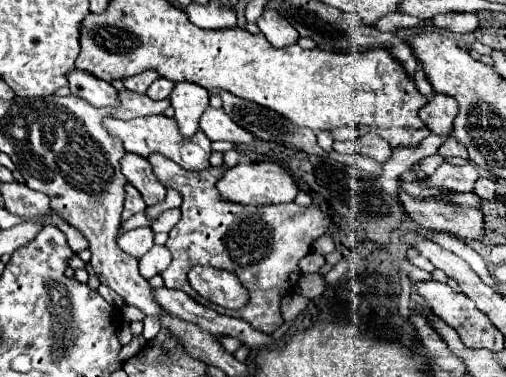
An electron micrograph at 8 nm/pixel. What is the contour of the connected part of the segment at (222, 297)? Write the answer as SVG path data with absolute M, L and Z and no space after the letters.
M192 267L188 271L188 279L198 295L220 307L238 309L248 303L246 287L230 271L214 267Z

